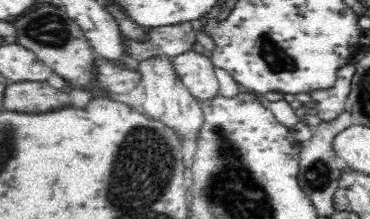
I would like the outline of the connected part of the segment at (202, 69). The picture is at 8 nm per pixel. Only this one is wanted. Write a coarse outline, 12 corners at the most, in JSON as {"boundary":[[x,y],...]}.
{"boundary":[[209,54],[170,58],[180,82],[199,104],[218,97]]}

